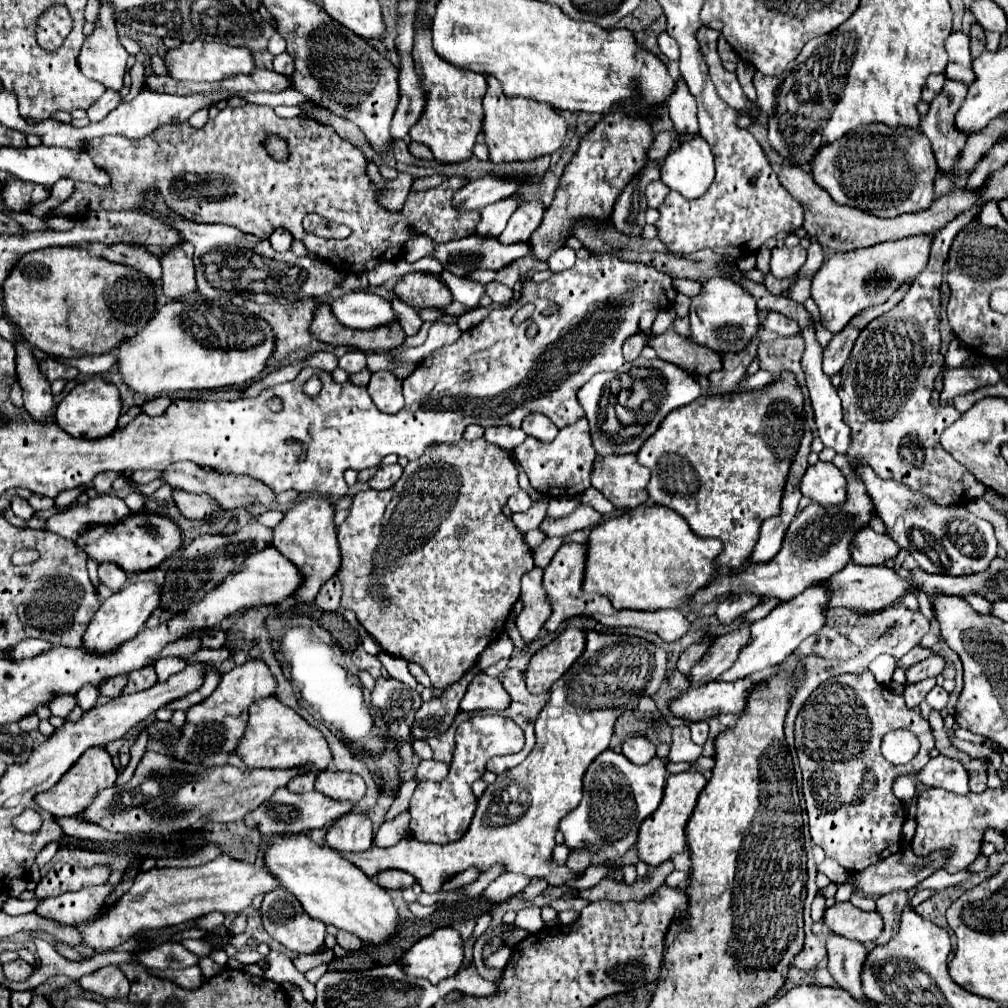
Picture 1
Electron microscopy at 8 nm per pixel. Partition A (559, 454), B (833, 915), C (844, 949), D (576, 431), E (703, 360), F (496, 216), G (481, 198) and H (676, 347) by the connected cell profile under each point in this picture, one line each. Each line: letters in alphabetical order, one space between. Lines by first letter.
A D
B
C
E H
F
G

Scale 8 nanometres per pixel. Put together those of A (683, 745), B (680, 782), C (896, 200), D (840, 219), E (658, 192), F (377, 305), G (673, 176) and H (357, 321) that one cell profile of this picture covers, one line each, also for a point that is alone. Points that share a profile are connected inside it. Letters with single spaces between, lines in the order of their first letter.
A
B
C
D
E
F H
G

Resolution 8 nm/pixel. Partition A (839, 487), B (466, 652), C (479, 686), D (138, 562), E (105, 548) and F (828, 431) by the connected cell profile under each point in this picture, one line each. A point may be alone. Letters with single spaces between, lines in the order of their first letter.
A
B
C
D E
F

